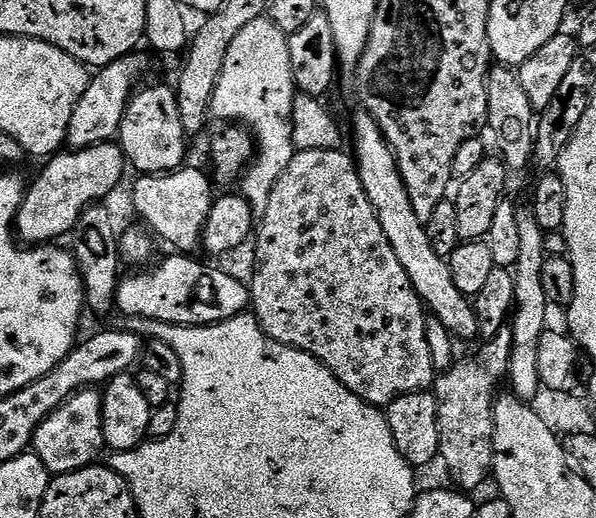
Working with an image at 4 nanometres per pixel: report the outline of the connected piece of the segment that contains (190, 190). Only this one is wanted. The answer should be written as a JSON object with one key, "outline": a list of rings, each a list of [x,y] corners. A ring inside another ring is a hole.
{"outline":[[[182,166],[175,172],[141,174],[135,184],[135,210],[140,223],[145,223],[142,225],[158,241],[166,240],[173,247],[170,249],[181,254],[193,254],[197,247],[202,247],[205,223],[215,199],[215,191],[209,185],[210,173],[189,167]]]}

